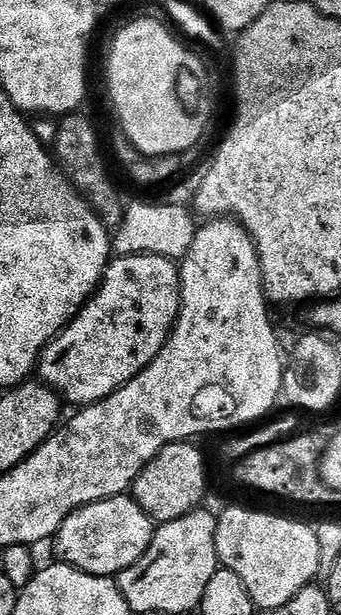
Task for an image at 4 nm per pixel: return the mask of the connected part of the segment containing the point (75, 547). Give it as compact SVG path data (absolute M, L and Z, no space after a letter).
M118 494L116 498L102 498L99 502L90 502L88 506L74 510L64 520L53 539L55 554L59 557L56 559L62 565L72 566L86 574L102 578L115 578L121 572L125 572L125 568L137 564L137 560L141 560L141 556L145 556L156 529L156 523L151 521L151 517L143 511L141 504L135 502L134 497Z

